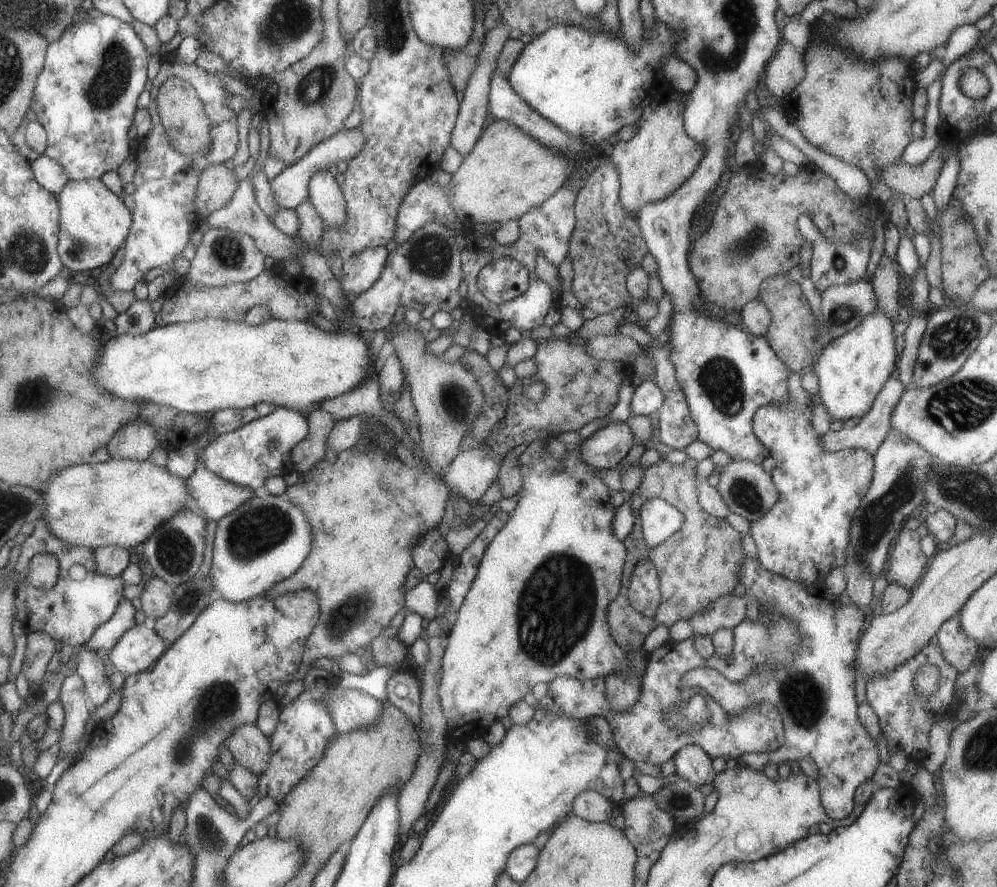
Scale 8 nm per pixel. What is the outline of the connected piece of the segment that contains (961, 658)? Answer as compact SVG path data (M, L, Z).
M959 614L943 621L934 634L934 641L941 649L943 660L958 673L964 673L980 651L978 644L964 634Z

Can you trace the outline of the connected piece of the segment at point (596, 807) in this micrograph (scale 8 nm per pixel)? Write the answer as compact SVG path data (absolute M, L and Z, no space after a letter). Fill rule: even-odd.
M595 791L580 792L572 802L571 814L590 823L605 823L617 814L617 807Z

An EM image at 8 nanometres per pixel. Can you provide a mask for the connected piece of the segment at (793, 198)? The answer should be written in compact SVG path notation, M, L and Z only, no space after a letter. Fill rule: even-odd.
M751 163L742 165L737 173L730 174L725 191L711 212L711 224L697 240L689 243L688 265L702 299L715 304L727 314L739 313L747 302L758 298L759 285L766 278L787 276L789 269L797 266L797 252L806 241L796 225L800 214L808 214L823 238L831 242L852 243L856 237L864 234L862 222L865 218L854 200L843 193L827 173L818 168L811 165L798 167L798 171L791 176L783 170L777 174L766 173L758 164Z

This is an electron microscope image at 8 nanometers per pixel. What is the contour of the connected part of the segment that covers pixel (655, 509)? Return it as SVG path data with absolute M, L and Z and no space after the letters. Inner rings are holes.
M646 500L640 508L642 535L647 548L661 544L682 525L683 518L668 500Z

